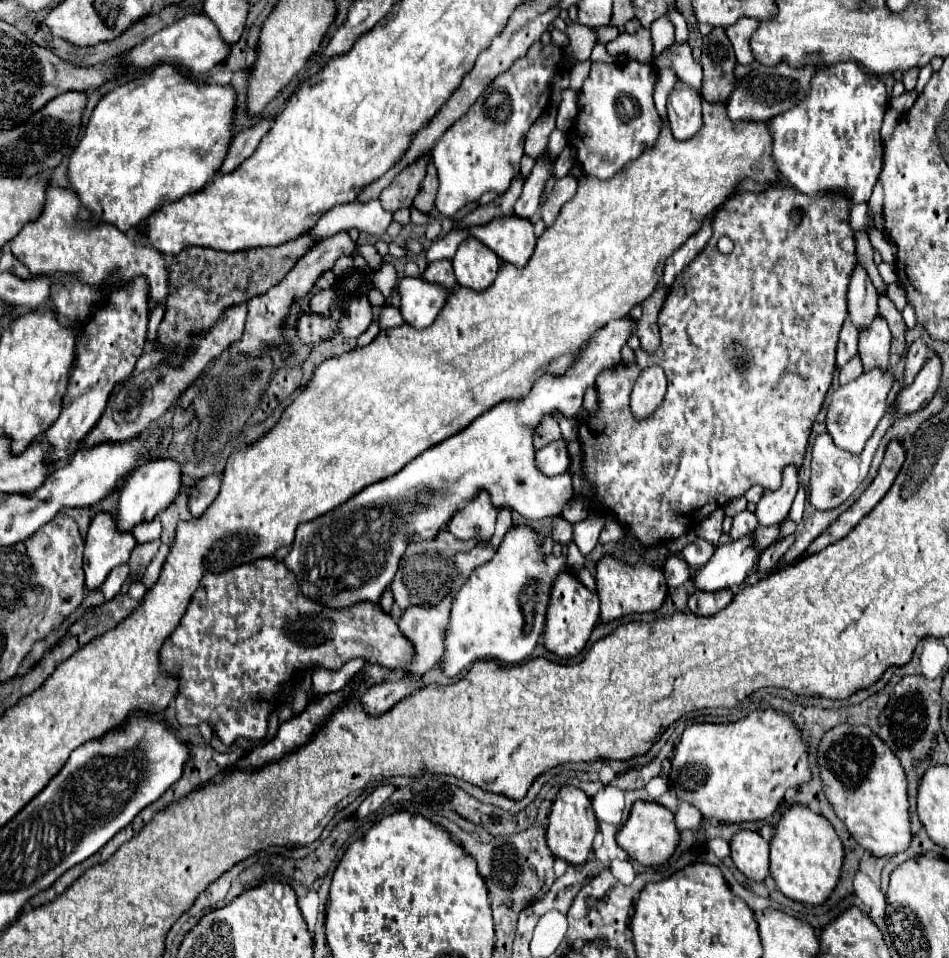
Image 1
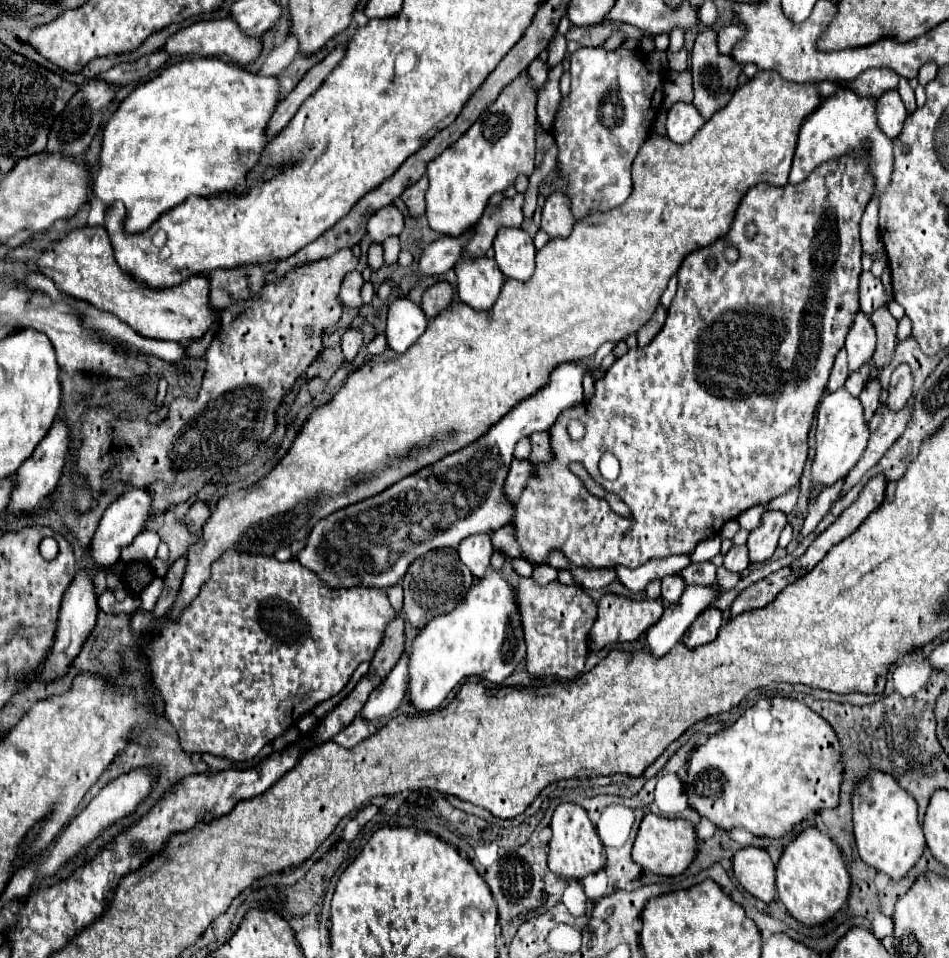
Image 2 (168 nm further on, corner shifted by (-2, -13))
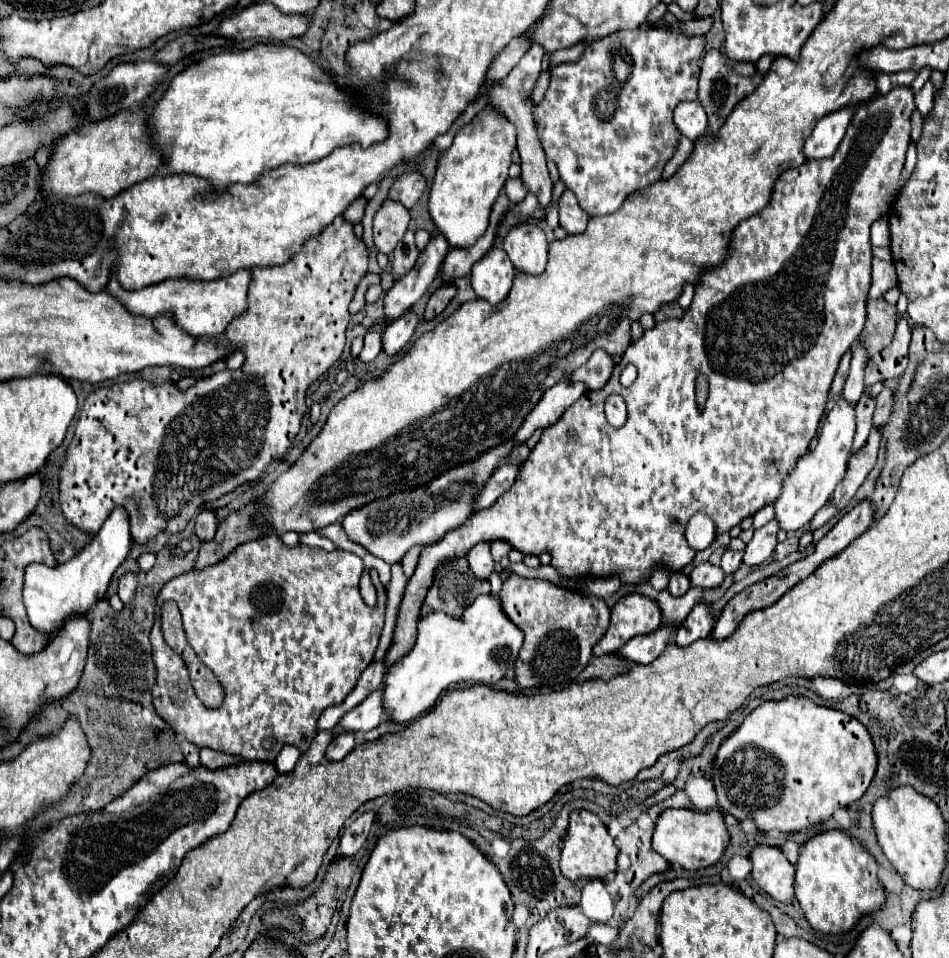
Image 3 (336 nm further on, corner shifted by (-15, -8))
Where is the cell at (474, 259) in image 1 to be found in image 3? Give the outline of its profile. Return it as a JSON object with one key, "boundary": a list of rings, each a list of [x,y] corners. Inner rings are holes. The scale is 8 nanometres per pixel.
{"boundary":[[[493,246],[489,254],[473,266],[471,284],[479,298],[491,304],[499,304],[507,298],[513,276],[515,266],[507,258],[507,252],[501,246]]]}

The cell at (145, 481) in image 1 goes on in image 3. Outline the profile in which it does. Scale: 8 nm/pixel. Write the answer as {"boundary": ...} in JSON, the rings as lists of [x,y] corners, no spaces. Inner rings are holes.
{"boundary":[[[115,508],[111,516],[105,520],[103,528],[93,536],[91,544],[77,552],[69,562],[57,564],[53,568],[43,564],[27,566],[23,598],[31,626],[45,636],[55,636],[67,620],[79,614],[87,614],[91,606],[105,596],[113,572],[121,566],[121,562],[127,558],[131,550],[129,546],[131,534],[127,512],[123,508]]]}

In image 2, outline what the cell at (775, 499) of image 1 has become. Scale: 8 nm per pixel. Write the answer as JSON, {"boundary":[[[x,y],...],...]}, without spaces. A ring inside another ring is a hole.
{"boundary":[[[772,511],[762,515],[762,523],[750,533],[748,537],[748,549],[750,549],[750,561],[766,561],[772,557],[772,553],[778,547],[778,537],[782,529],[786,527],[786,513],[782,511]]]}

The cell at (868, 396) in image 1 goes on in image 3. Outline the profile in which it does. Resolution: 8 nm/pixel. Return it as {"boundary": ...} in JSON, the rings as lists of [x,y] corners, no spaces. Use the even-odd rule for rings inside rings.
{"boundary":[[[837,400],[821,426],[817,446],[811,452],[799,456],[799,462],[795,464],[791,474],[787,474],[787,478],[783,480],[783,490],[779,498],[775,498],[773,502],[775,520],[779,522],[781,530],[795,532],[805,528],[809,520],[815,516],[815,512],[829,500],[833,488],[845,476],[847,460],[851,458],[853,434],[855,434],[855,406],[847,404],[845,400]]]}

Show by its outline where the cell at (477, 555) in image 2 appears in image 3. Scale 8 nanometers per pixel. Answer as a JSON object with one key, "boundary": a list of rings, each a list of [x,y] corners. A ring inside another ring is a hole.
{"boundary":[[[483,542],[479,546],[473,546],[469,552],[467,552],[467,562],[469,562],[469,568],[471,572],[477,576],[477,578],[487,578],[493,570],[495,570],[495,562],[491,558],[491,552],[489,552],[489,544]]]}

